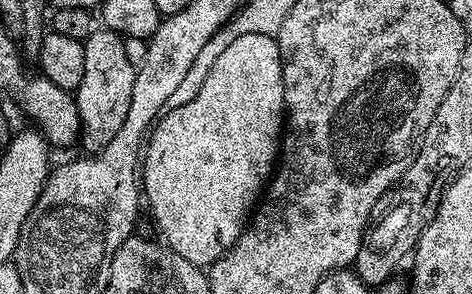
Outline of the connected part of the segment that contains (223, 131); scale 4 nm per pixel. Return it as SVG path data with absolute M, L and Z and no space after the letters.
M243 34L236 38L228 50L220 55L212 65L212 70L208 73L208 78L204 81L204 86L196 98L187 102L184 106L179 106L172 110L167 116L161 117L153 125L148 136L148 143L144 148L144 159L140 164L140 188L144 193L144 200L150 203L150 212L154 215L154 220L158 223L158 228L162 231L161 239L167 248L172 249L180 258L188 258L188 262L199 266L209 266L215 264L222 256L233 248L234 244L242 237L242 229L248 223L248 217L252 209L259 203L264 189L269 185L275 171L276 161L280 156L280 141L284 135L284 117L287 115L286 95L284 94L284 78L282 77L282 59L278 49L278 41L268 34Z

